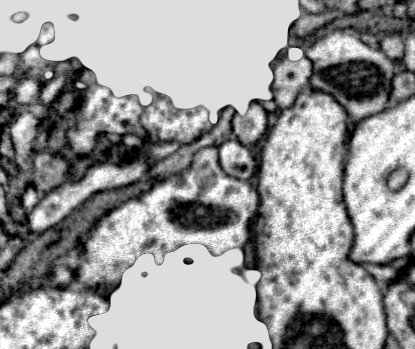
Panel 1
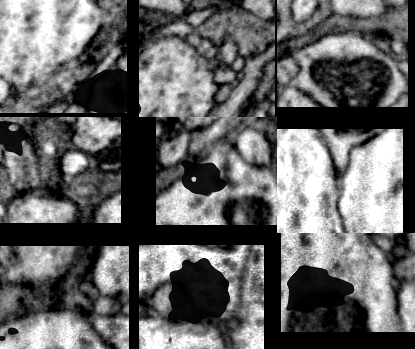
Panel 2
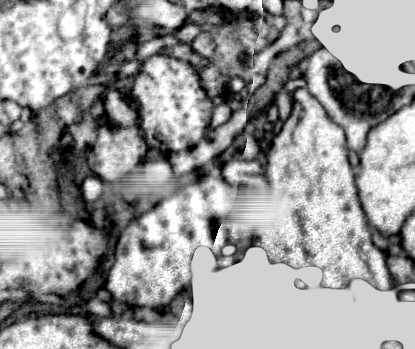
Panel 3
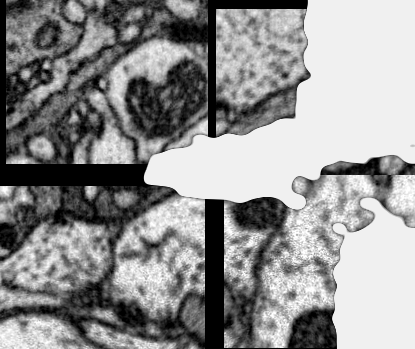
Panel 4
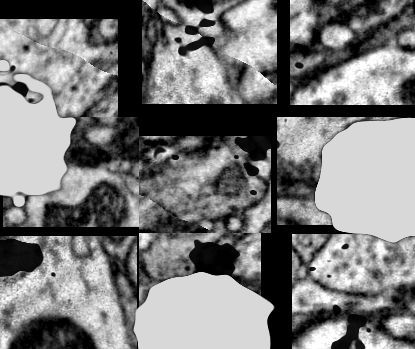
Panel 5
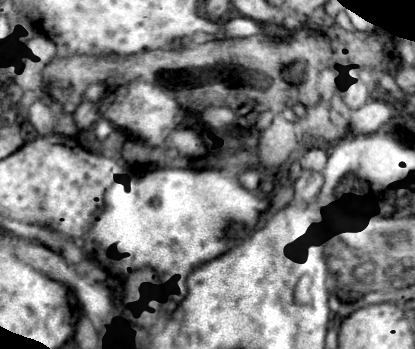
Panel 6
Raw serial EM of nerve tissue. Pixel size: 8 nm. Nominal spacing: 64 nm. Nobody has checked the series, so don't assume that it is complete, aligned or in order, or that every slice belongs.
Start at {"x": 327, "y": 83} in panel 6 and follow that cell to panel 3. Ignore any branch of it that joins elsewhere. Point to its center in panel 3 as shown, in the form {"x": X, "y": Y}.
{"x": 268, "y": 0}

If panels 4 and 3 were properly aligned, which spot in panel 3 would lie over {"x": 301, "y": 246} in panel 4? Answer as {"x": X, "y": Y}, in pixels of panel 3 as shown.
{"x": 284, "y": 236}

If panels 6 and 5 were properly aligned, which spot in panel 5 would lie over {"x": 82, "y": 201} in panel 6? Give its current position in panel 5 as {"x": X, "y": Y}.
{"x": 412, "y": 251}

